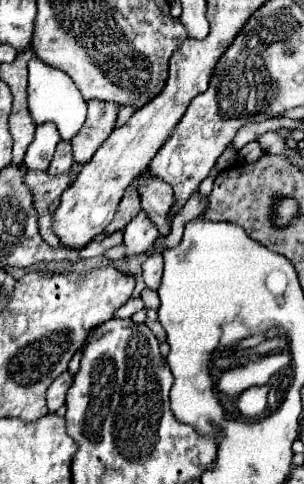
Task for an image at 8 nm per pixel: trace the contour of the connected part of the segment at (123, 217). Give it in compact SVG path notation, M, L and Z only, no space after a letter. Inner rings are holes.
M132 184L132 186L128 186L125 190L124 196L118 204L116 216L114 216L114 220L108 224L108 228L104 230L104 236L112 234L112 232L116 232L116 230L122 230L138 212L140 212L140 198L138 198L136 186Z

